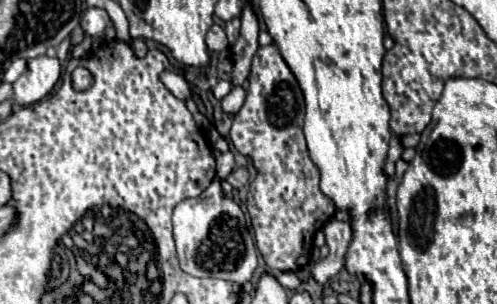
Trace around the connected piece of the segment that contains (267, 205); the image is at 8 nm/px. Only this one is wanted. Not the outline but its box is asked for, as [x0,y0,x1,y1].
[229,44,336,270]

